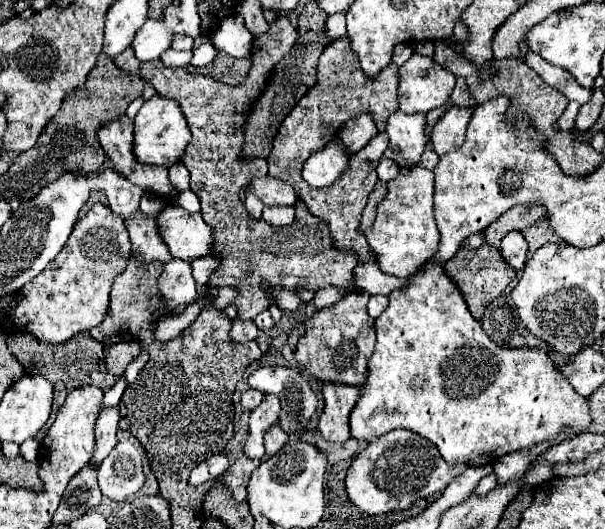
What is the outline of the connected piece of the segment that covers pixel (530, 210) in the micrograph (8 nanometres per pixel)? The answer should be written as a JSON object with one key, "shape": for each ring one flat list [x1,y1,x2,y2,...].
{"shape":[[514,207,482,231,486,245,498,247,500,239,510,231,524,231,546,215,544,207]]}

